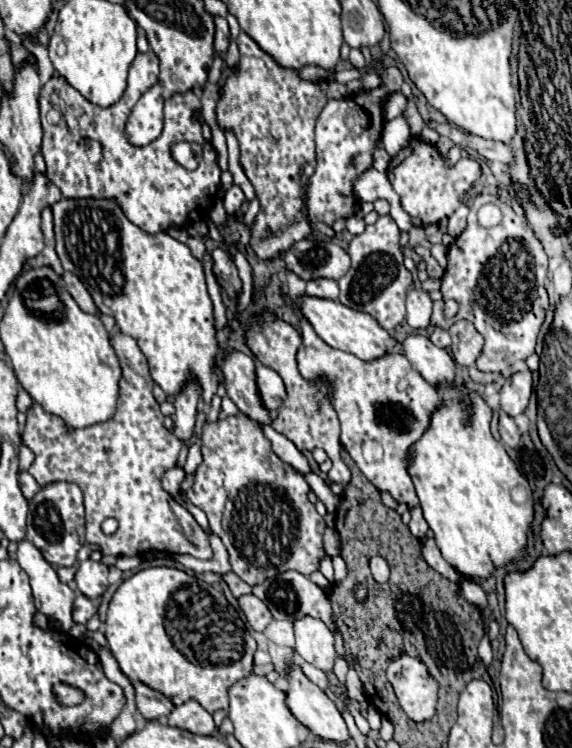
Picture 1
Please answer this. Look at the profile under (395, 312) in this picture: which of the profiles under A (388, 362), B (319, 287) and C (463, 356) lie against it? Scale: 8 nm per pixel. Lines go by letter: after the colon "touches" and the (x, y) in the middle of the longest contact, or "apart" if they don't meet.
A: apart
B: touches (338, 289)
C: apart

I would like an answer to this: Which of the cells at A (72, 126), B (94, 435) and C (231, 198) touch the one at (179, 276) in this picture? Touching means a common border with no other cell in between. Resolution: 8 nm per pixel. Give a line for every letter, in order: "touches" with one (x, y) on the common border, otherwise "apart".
A: touches (121, 209)
B: touches (141, 351)
C: apart

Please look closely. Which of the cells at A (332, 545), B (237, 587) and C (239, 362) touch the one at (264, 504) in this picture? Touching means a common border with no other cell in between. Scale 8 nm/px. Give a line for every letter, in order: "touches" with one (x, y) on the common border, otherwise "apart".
A: touches (322, 541)
B: touches (241, 578)
C: touches (248, 417)

